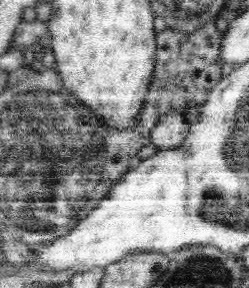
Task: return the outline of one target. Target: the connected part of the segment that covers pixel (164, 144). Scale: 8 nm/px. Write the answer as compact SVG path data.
M173 110L154 126L151 131L151 142L158 147L159 151L180 147L189 135L190 129L184 111Z

